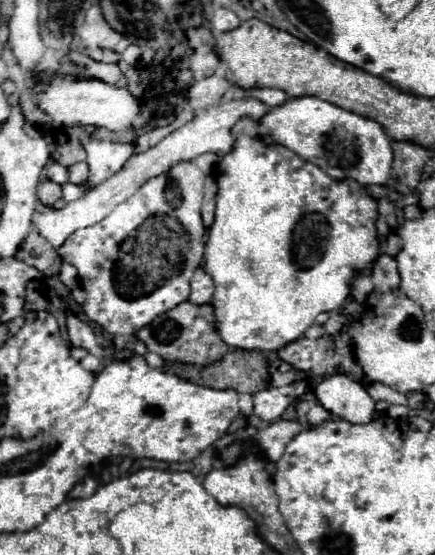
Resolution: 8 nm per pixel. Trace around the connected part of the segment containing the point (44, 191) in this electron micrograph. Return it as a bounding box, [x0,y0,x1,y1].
[38,180,62,206]

